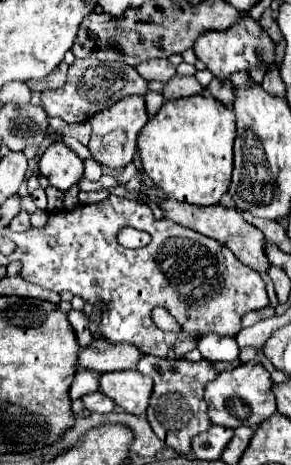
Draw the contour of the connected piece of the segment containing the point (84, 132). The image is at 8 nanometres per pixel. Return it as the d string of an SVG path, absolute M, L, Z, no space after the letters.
M48 117L49 127L59 131L61 135L74 137L79 139L83 145L88 145L92 127L89 121L83 121L83 123L68 124L65 121L61 121L58 117Z

